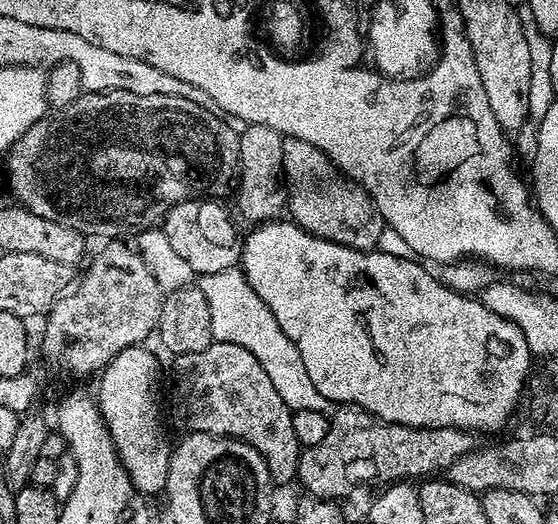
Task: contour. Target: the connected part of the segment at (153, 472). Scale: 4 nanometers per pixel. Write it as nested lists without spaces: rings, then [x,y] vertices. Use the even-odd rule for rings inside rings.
[[[128,347],[110,360],[99,376],[98,406],[130,481],[141,495],[153,497],[168,486],[172,447],[160,420],[160,363],[146,348]]]

